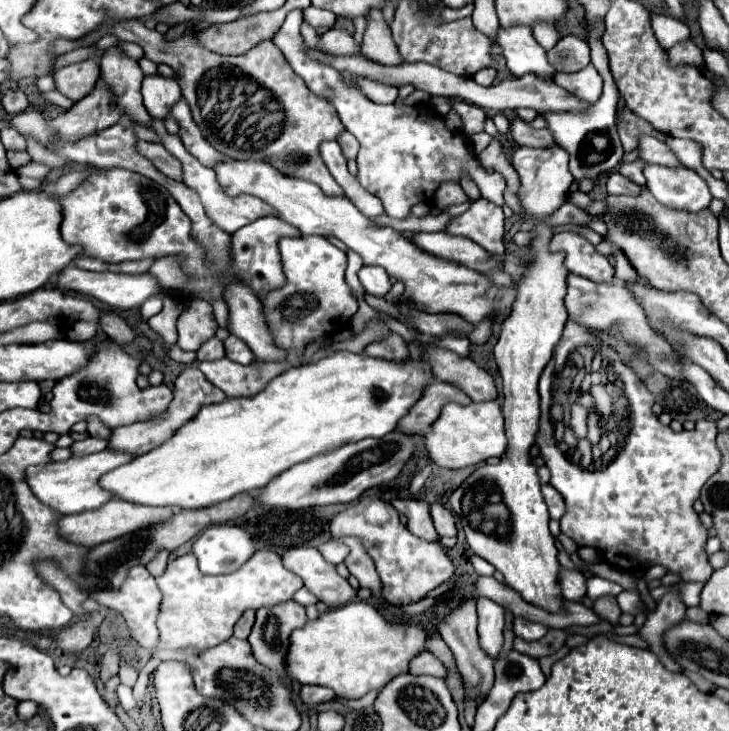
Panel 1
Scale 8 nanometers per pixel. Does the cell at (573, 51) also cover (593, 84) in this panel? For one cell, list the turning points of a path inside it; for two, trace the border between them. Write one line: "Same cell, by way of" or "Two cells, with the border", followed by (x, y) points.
Two cells, with the border (556, 72), (578, 72), (579, 70), (586, 68), (591, 63)

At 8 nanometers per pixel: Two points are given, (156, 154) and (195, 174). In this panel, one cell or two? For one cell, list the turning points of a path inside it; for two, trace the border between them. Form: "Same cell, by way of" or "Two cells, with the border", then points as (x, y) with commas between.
Two cells, with the border (160, 143), (163, 144), (163, 146), (181, 163), (182, 181)

